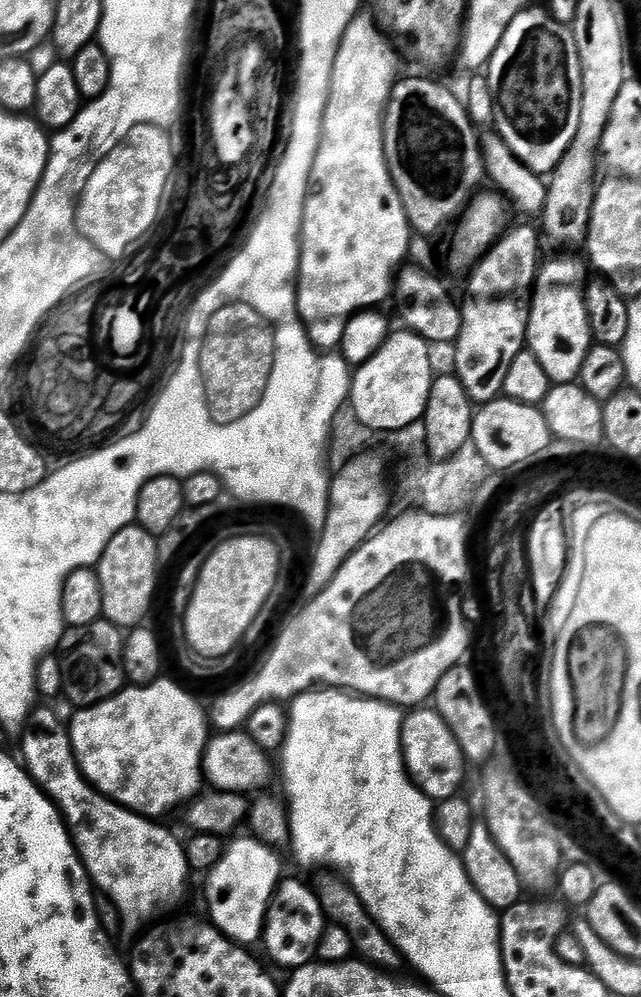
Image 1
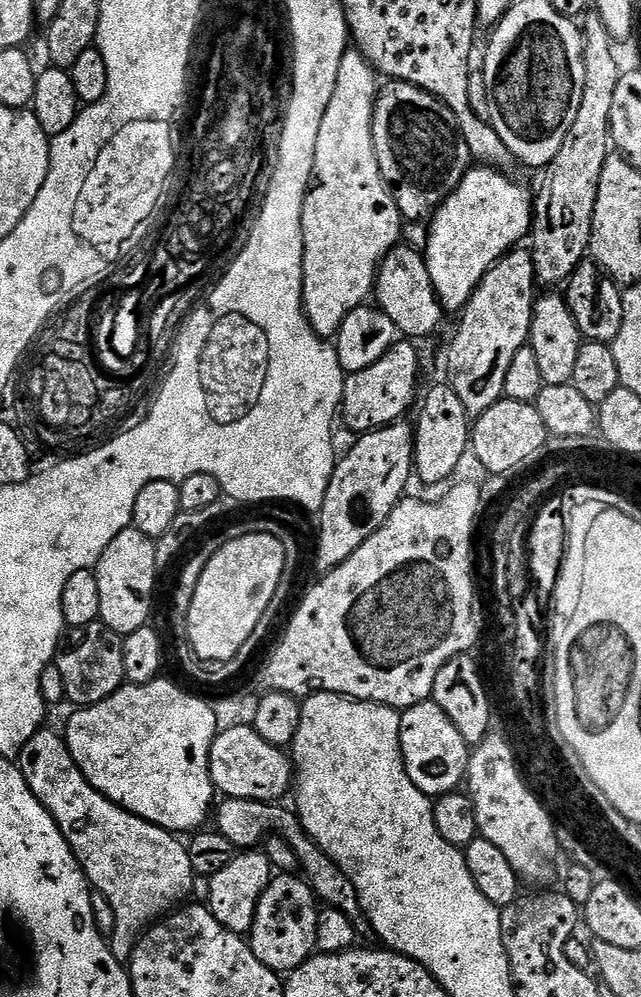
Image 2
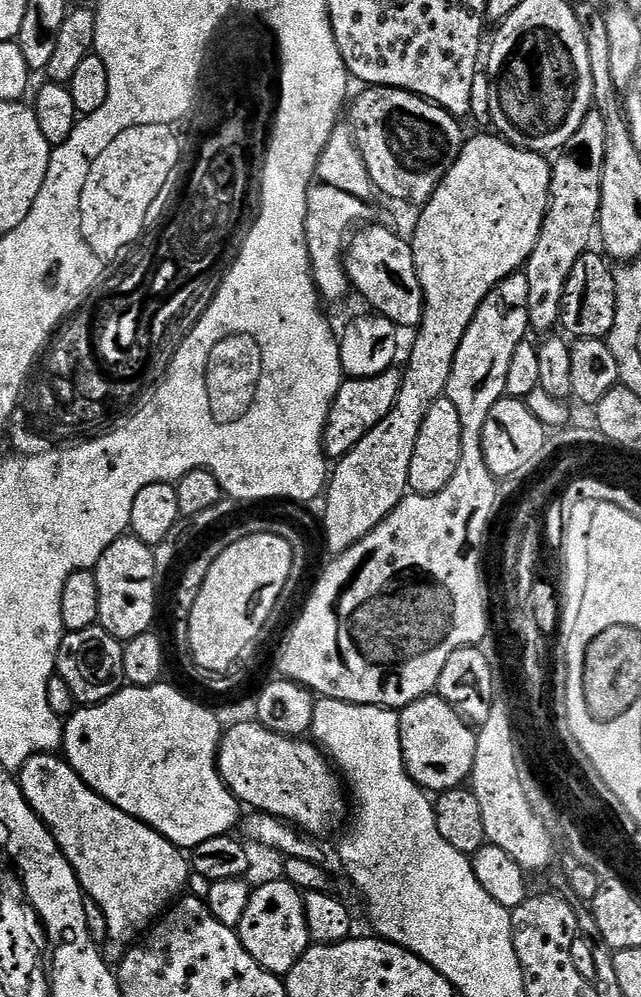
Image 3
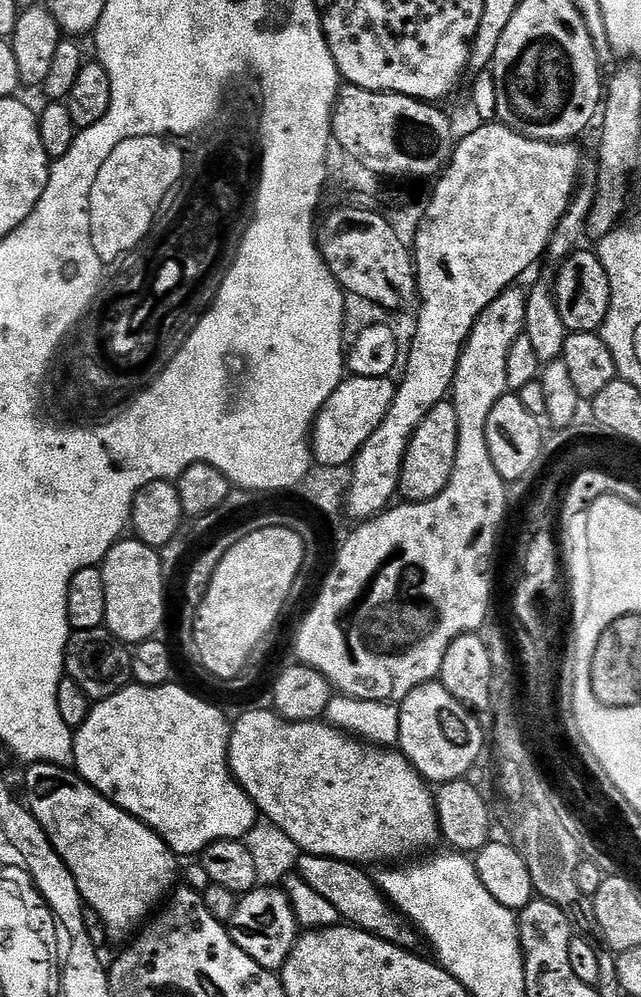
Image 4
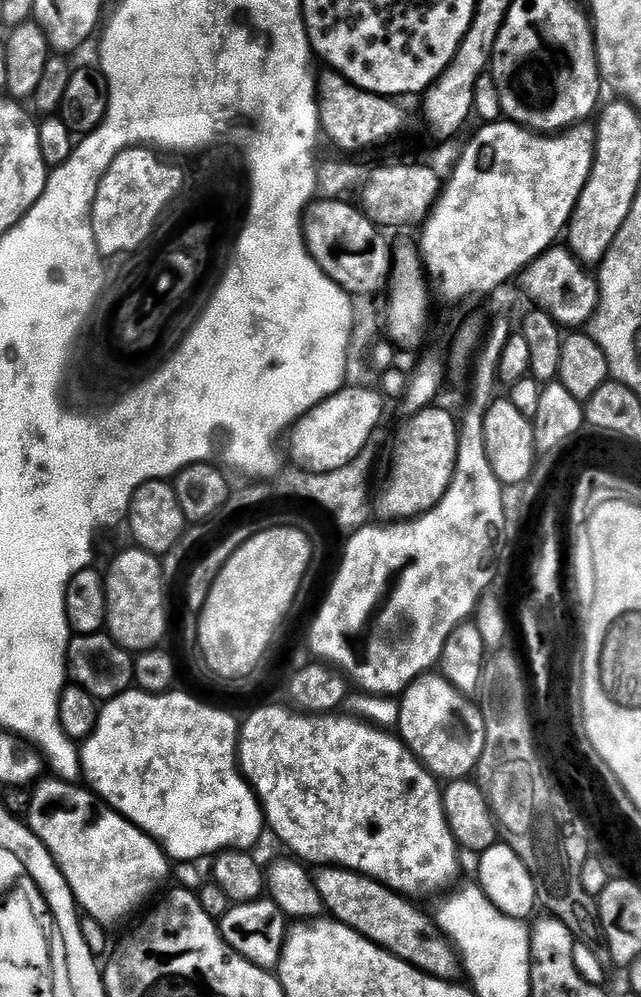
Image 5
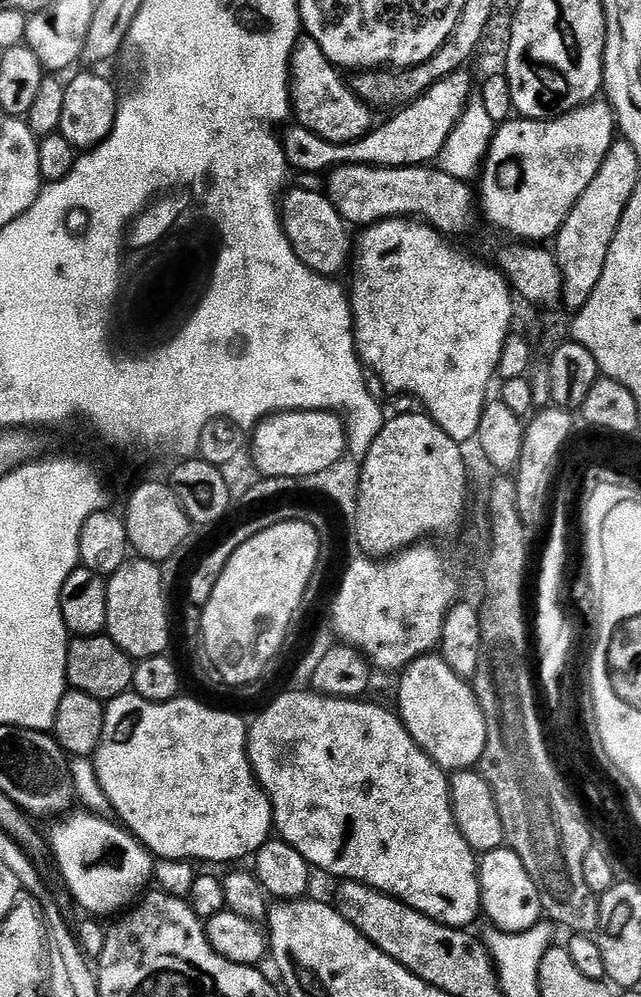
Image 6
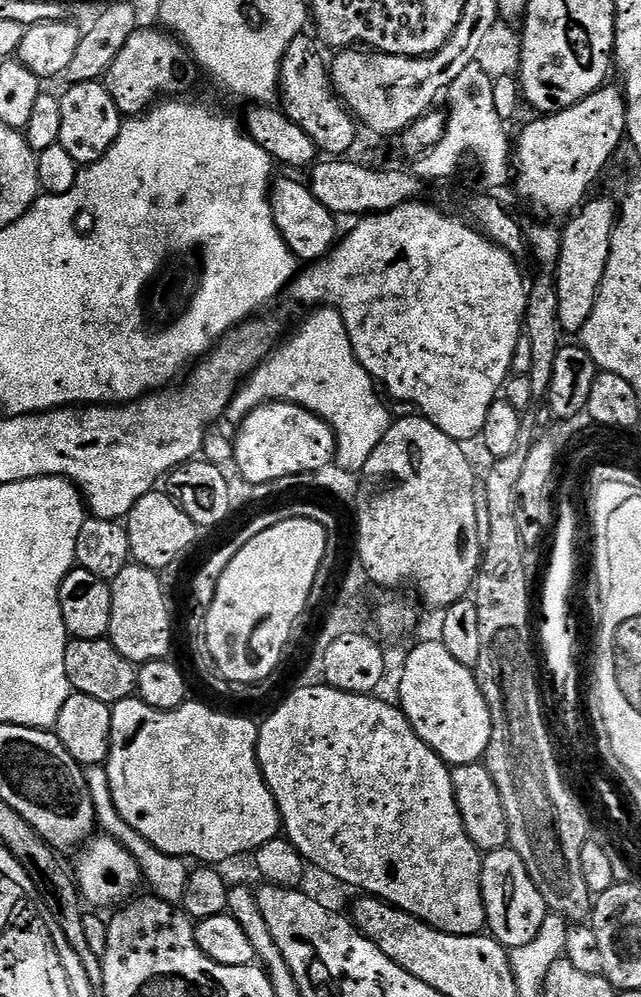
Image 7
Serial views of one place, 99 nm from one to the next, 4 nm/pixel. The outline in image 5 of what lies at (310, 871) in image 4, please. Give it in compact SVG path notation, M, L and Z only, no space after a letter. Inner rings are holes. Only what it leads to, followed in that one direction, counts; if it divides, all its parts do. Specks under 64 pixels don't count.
M324 866L315 873L314 879L331 919L341 920L379 948L394 953L398 959L422 970L427 976L455 981L459 977L456 975L461 975L462 961L452 941L441 932L439 923L433 917L431 920L422 909L412 905L415 903L409 897L401 896L385 884L348 868Z

